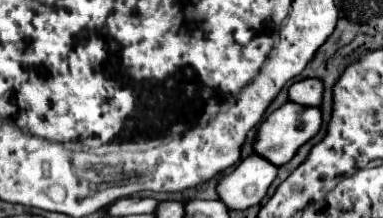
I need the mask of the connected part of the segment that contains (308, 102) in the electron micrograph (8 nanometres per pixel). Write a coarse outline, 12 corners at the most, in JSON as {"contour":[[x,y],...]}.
{"contour":[[313,77],[293,83],[289,101],[319,107],[323,81]]}

